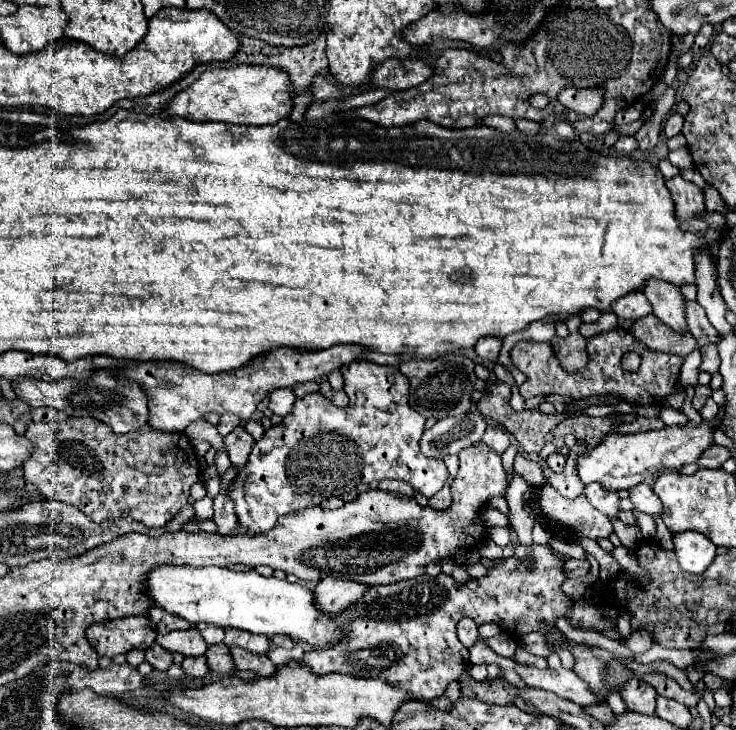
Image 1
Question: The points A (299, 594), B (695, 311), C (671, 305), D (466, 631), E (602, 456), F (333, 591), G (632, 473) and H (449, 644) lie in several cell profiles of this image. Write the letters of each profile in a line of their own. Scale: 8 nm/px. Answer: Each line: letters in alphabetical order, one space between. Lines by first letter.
A
B
C
D
E G
F
H

